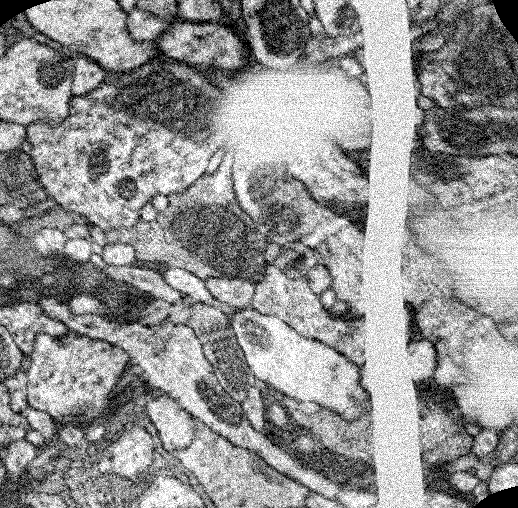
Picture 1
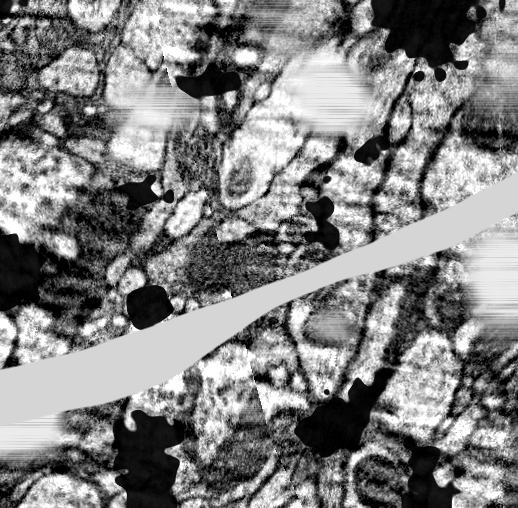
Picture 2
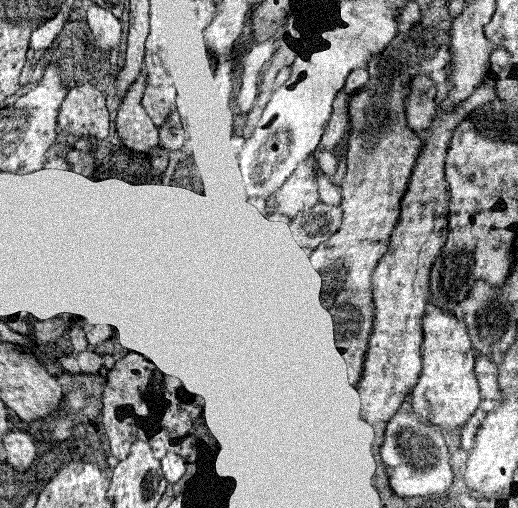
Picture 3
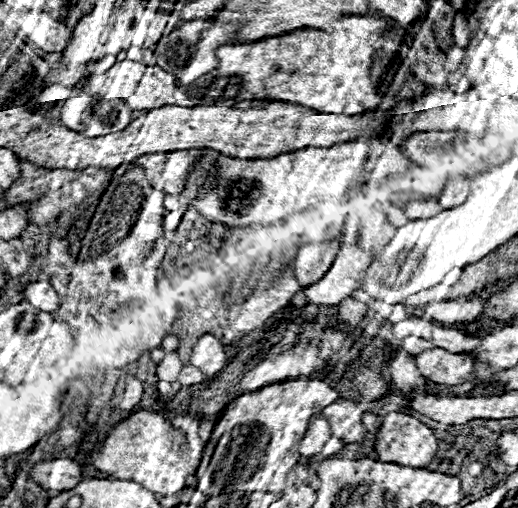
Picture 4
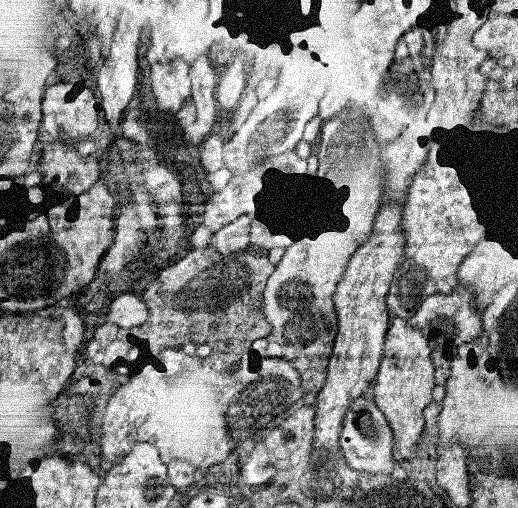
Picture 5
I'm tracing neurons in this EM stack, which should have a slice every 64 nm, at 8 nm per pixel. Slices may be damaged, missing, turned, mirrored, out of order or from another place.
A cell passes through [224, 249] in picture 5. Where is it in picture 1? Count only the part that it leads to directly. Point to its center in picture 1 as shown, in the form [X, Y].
[237, 292]

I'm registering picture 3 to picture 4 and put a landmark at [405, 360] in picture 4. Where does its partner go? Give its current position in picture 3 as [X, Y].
[157, 139]

